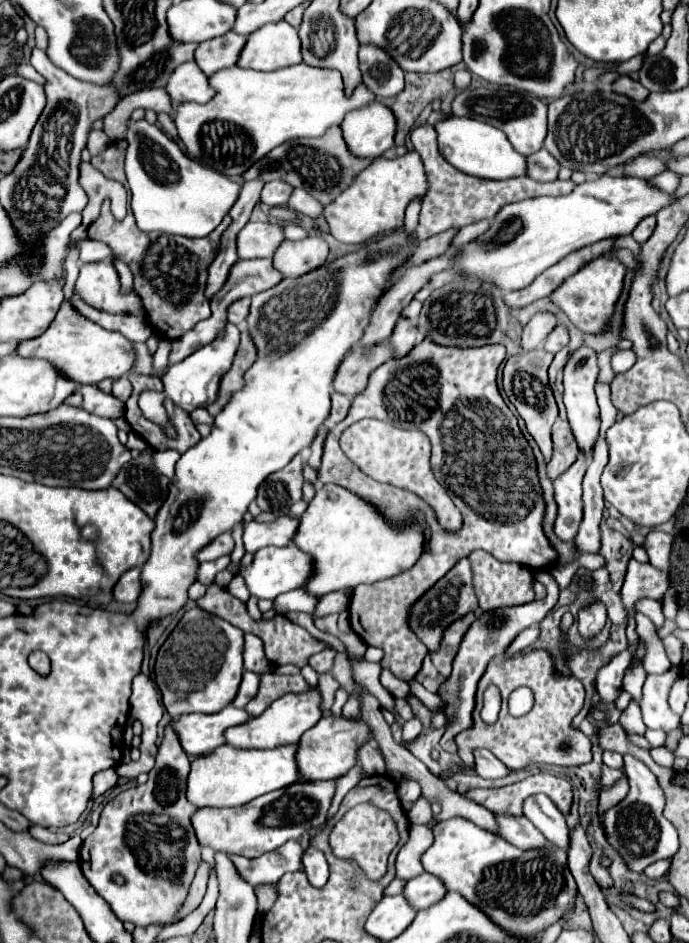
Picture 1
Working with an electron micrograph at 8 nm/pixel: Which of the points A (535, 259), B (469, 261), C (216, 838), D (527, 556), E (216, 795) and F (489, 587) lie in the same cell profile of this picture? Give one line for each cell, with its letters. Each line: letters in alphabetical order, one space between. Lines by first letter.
A B
C
D
E
F

